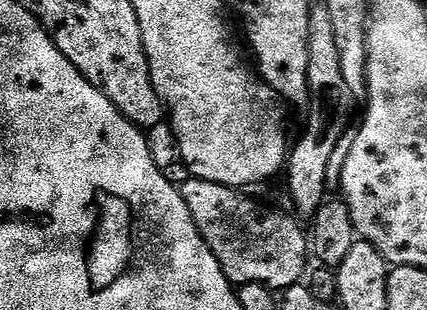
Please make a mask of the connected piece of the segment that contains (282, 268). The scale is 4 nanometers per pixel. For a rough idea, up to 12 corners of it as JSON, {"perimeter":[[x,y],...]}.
{"perimeter":[[195,177],[179,184],[232,284],[305,278],[290,216]]}

